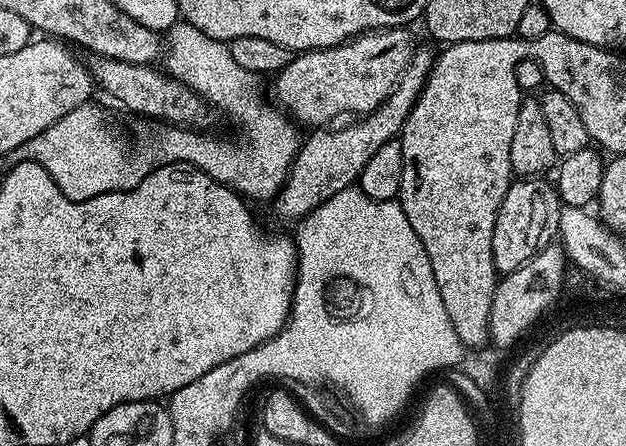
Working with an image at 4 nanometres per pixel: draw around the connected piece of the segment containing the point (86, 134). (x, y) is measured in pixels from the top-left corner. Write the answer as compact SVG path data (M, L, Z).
M182 21L173 24L169 38L171 43L169 39L166 74L189 85L189 89L196 91L202 99L222 114L224 111L239 126L239 136L236 139L218 139L217 136L207 135L211 133L204 133L199 129L174 125L149 125L153 127L143 127L136 133L134 143L129 136L123 135L122 129L107 116L105 108L98 107L95 101L88 101L77 109L65 113L61 121L49 125L49 129L45 129L37 137L28 141L21 149L22 158L32 159L35 163L41 164L49 173L49 177L57 181L57 189L61 189L61 193L65 193L65 197L73 201L89 201L89 197L101 197L105 193L133 189L141 185L141 181L148 173L166 163L193 165L201 173L213 177L213 181L225 185L229 190L237 192L248 200L274 200L285 185L287 174L291 172L291 163L299 151L300 128L278 106L270 102L267 104L263 100L263 91L259 88L260 76L249 73L249 69L241 69L241 65L233 61L233 53L229 53L224 40L209 37L201 33L201 29Z

